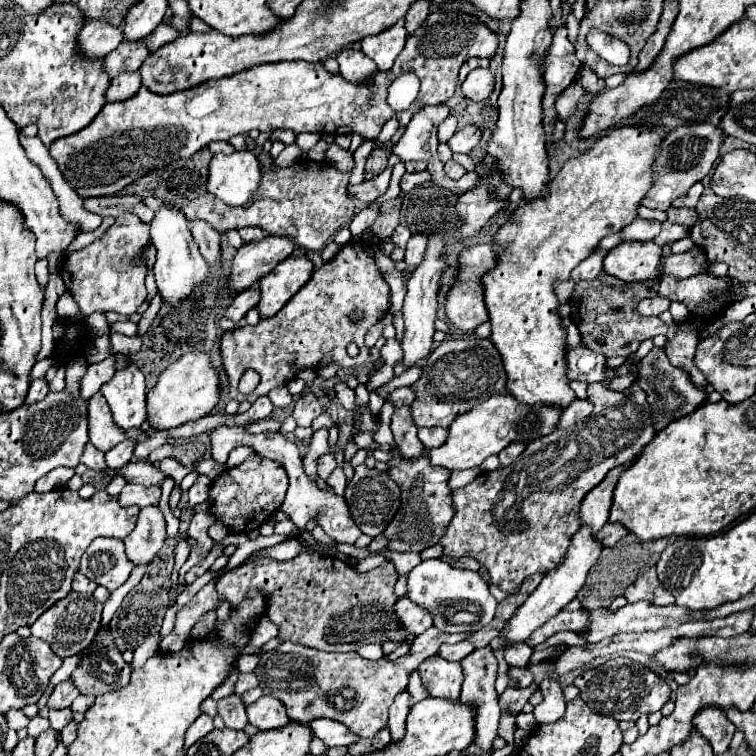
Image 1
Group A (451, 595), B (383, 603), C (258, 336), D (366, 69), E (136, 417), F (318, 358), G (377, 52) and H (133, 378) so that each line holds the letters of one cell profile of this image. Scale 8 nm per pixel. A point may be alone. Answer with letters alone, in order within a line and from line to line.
A
B
C F
D
E H
G

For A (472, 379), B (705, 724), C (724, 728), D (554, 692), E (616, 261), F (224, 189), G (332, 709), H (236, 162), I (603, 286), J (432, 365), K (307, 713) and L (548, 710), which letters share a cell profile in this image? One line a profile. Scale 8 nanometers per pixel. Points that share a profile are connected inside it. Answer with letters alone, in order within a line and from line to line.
A J
B C
D L
E
F H
G K
I

